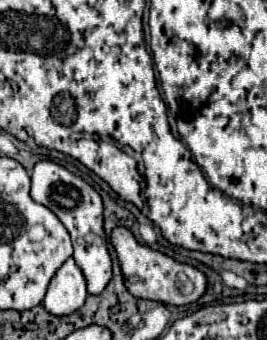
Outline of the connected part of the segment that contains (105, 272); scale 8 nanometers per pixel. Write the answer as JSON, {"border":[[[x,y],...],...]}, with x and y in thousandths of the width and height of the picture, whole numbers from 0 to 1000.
{"border":[[[146,474],[124,491],[116,515],[116,579],[124,591],[169,603],[191,615],[221,650],[251,668],[266,709],[273,709],[273,762],[303,785],[318,821],[326,821],[326,856],[341,868],[378,862],[401,832],[416,826],[416,756],[401,738],[393,679],[386,679],[386,591],[378,574],[296,515],[273,515],[236,485],[213,485],[199,474]]]}

